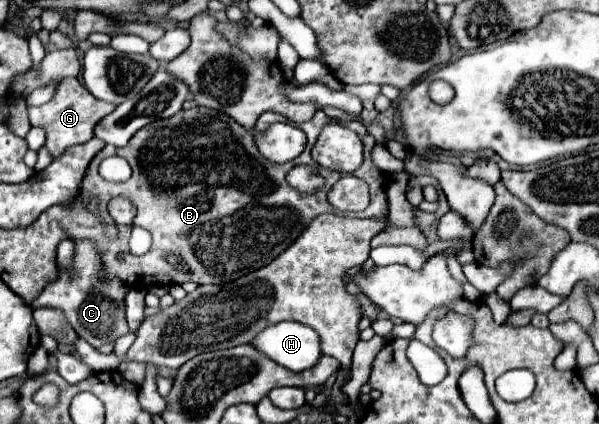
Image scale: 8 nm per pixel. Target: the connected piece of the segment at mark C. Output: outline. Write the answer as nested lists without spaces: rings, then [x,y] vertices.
[[[75,240],[75,272],[77,278],[69,276],[63,268],[59,268],[59,278],[53,284],[47,284],[31,306],[63,310],[77,336],[85,338],[93,348],[99,348],[107,342],[115,342],[119,336],[127,334],[129,326],[125,320],[125,294],[129,288],[119,280],[99,278],[97,272],[101,272],[101,260],[89,240]]]

